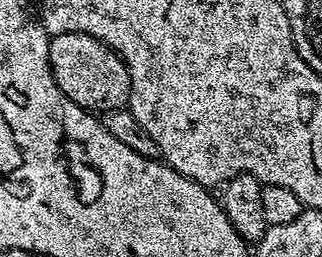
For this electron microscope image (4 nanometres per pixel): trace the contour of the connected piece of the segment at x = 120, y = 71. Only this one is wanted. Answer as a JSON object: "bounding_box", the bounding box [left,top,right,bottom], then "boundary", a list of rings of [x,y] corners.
{"bounding_box":[49,31,131,113],"boundary":[[[74,31],[52,36],[49,41],[49,69],[59,89],[63,89],[63,93],[84,111],[100,113],[125,107],[129,102],[131,81],[124,59],[95,37]]]}

